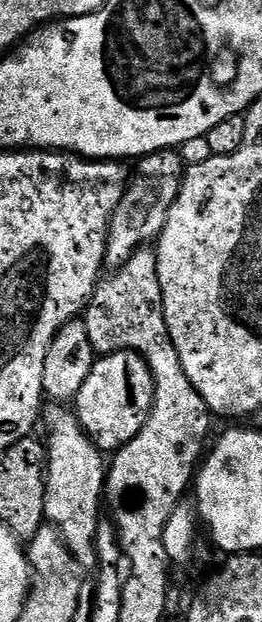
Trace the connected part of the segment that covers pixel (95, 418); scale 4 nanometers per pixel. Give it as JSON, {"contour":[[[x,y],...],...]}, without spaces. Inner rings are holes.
{"contour":[[[114,351],[111,355],[96,358],[89,377],[85,377],[85,385],[81,385],[81,393],[77,393],[73,401],[73,410],[91,442],[104,453],[114,453],[141,433],[154,400],[155,378],[151,376],[149,364],[135,351]]]}

